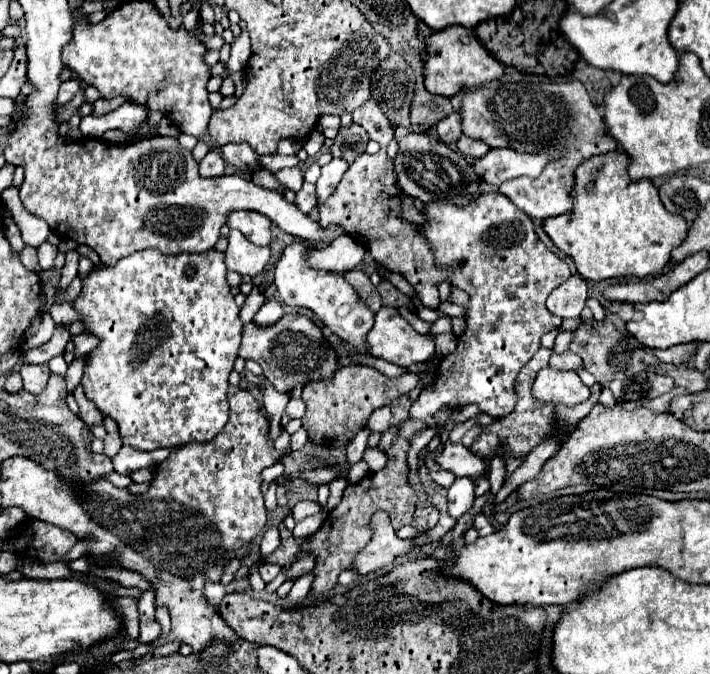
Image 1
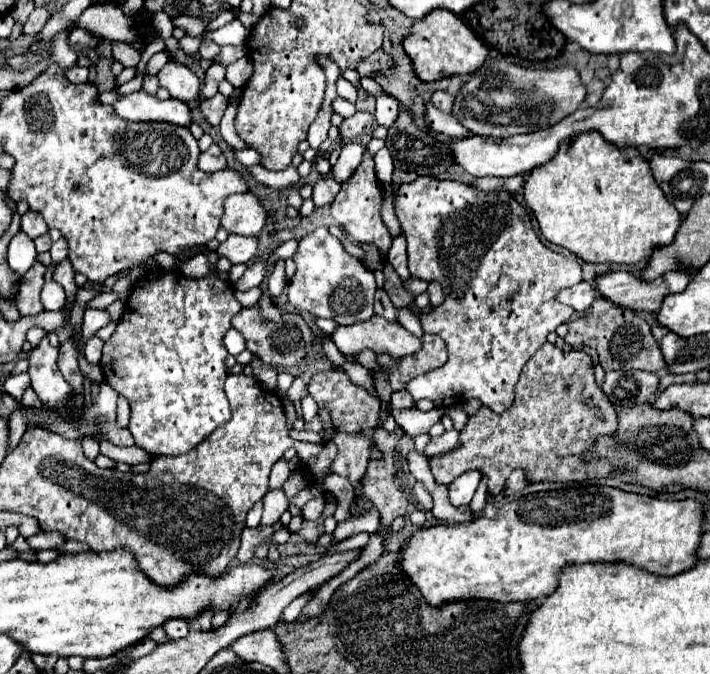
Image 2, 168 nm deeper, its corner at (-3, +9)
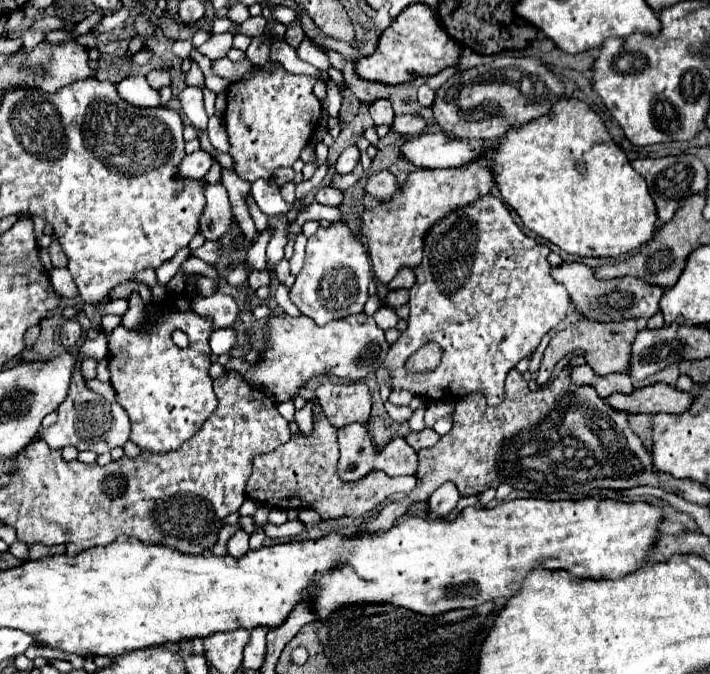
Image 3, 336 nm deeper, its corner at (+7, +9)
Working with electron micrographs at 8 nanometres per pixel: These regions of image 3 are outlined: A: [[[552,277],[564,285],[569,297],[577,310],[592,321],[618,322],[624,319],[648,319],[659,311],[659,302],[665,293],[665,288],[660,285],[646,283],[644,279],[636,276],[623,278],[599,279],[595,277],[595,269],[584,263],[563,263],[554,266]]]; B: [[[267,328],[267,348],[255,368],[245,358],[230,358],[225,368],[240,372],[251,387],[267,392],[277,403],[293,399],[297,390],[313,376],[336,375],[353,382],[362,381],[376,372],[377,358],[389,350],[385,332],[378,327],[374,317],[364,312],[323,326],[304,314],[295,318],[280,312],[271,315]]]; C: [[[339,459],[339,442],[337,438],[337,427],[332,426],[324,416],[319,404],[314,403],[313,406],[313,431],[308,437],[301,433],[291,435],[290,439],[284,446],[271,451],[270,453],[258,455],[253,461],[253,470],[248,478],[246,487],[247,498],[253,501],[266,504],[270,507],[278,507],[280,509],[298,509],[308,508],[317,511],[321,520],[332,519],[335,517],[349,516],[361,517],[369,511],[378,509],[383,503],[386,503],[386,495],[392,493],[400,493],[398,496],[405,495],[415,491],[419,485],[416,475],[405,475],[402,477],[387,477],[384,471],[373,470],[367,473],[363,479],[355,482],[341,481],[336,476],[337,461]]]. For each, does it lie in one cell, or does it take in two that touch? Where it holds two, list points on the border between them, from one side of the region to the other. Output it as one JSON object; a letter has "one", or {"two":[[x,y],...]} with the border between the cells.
{"A":"one","B":"one","C":"one"}

